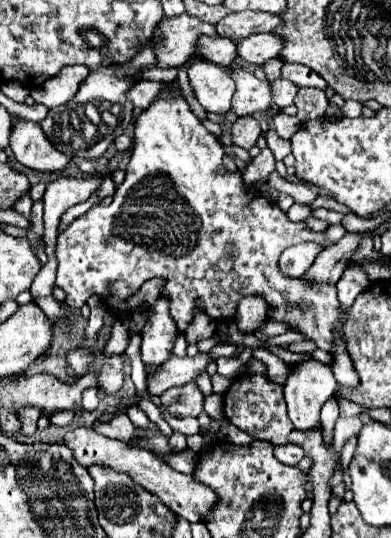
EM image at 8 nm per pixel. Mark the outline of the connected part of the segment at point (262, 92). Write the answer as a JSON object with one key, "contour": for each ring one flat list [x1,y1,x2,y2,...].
{"contour":[[243,69,231,71,231,77,237,85,237,91,233,95,233,107,231,107,237,117,253,115,257,111,271,107,273,95,269,89,269,81,259,81,253,73]]}

